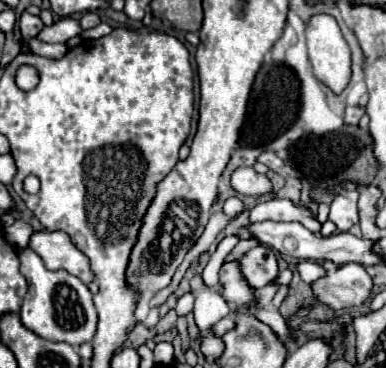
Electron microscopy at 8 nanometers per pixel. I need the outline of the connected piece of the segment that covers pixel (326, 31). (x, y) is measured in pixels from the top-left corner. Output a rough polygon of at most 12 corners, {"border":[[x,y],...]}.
{"border":[[313,16],[305,42],[315,78],[339,94],[351,52],[335,18]]}

